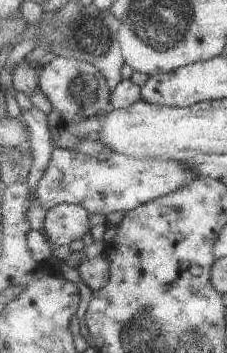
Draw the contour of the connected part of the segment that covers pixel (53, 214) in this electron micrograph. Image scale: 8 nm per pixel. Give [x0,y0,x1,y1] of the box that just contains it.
[44,204,91,245]

